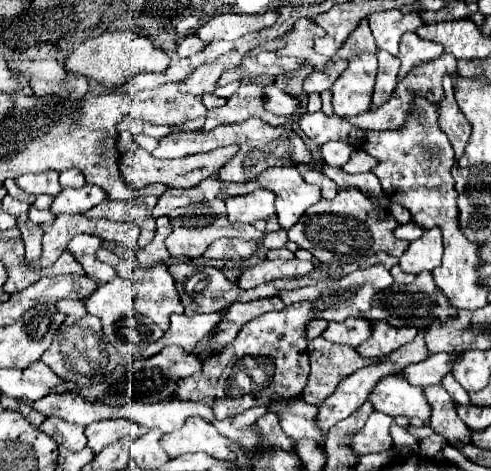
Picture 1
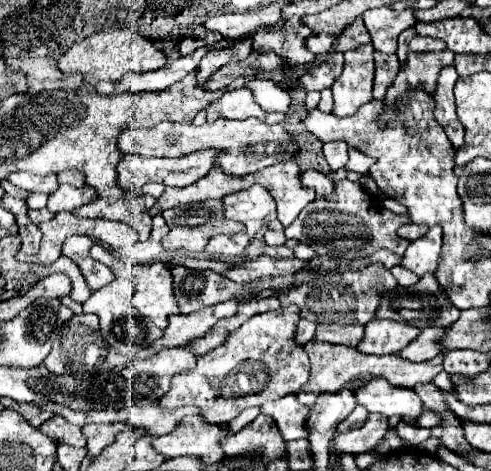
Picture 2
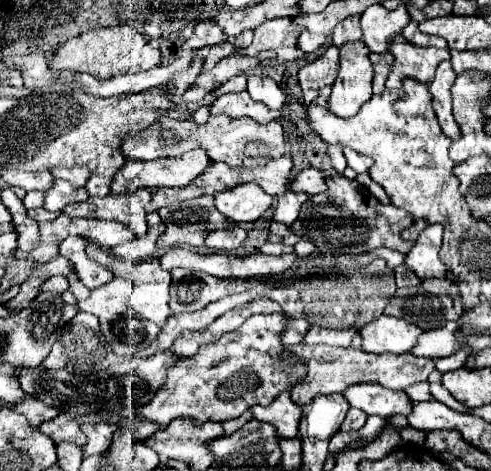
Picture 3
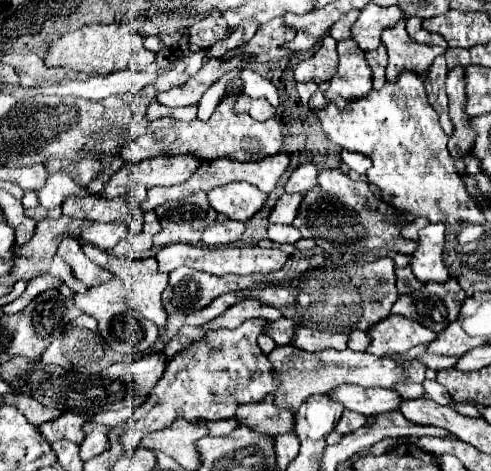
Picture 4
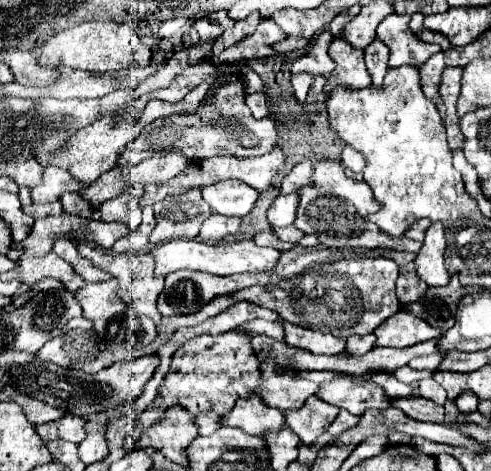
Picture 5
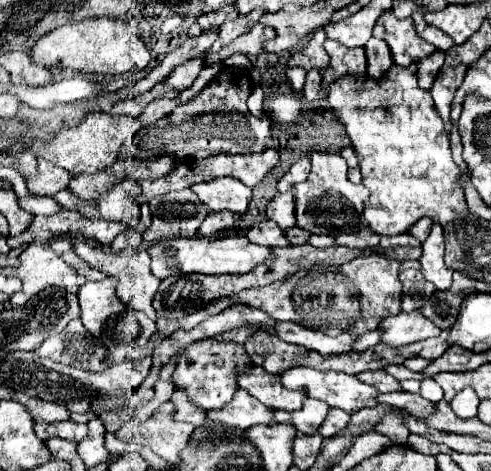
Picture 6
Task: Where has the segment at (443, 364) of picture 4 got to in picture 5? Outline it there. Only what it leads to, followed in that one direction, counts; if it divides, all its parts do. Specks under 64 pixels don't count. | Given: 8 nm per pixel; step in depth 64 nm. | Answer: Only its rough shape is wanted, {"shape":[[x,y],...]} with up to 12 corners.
{"shape":[[444,354],[414,358],[408,366],[414,370],[436,370]]}

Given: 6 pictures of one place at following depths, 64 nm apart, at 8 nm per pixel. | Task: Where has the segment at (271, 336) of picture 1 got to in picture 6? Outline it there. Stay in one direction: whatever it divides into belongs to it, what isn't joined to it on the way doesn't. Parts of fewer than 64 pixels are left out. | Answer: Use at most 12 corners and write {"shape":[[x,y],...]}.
{"shape":[[206,338],[176,358],[172,384],[220,410],[248,372],[242,344]]}

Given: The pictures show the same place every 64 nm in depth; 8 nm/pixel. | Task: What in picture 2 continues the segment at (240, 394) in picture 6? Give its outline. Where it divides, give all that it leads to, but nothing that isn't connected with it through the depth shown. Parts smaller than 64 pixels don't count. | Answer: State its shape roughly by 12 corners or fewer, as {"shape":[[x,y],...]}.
{"shape":[[294,394],[262,406],[276,420],[284,440],[308,436],[310,408]]}

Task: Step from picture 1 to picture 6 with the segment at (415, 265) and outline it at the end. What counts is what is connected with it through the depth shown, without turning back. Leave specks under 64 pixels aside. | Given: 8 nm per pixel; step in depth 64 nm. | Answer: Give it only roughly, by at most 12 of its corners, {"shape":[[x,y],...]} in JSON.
{"shape":[[434,224],[418,258],[422,276],[438,290],[452,286],[444,264],[442,226]]}

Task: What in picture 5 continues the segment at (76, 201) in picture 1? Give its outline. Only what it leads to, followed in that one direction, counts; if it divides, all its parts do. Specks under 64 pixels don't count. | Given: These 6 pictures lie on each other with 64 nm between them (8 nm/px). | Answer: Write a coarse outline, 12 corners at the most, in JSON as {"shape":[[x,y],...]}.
{"shape":[[44,166],[42,184],[32,188],[38,204],[80,192],[80,182],[58,166]]}

